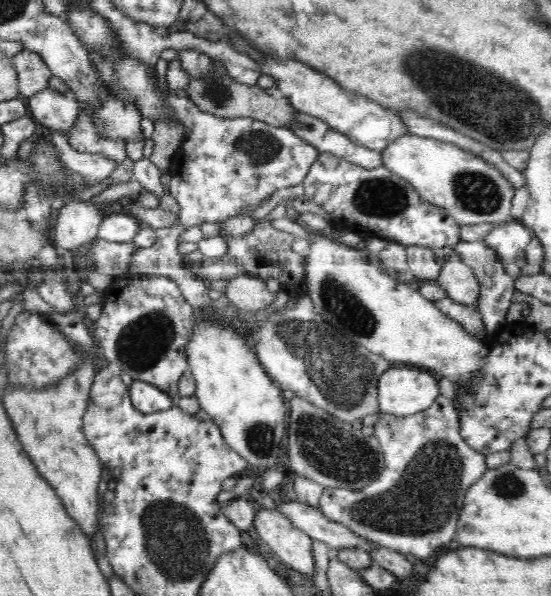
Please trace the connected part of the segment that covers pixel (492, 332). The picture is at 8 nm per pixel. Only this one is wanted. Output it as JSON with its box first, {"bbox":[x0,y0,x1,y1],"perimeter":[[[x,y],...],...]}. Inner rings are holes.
{"bbox":[453,240,515,340],"perimeter":[[[461,240],[460,243],[457,243],[453,247],[453,251],[460,254],[461,260],[473,269],[478,280],[480,299],[478,299],[477,308],[482,314],[486,336],[490,340],[499,337],[499,333],[507,329],[506,313],[508,313],[508,307],[513,302],[513,296],[515,295],[515,279],[506,274],[505,264],[498,259],[496,252],[490,249],[483,241],[467,242]]]}

